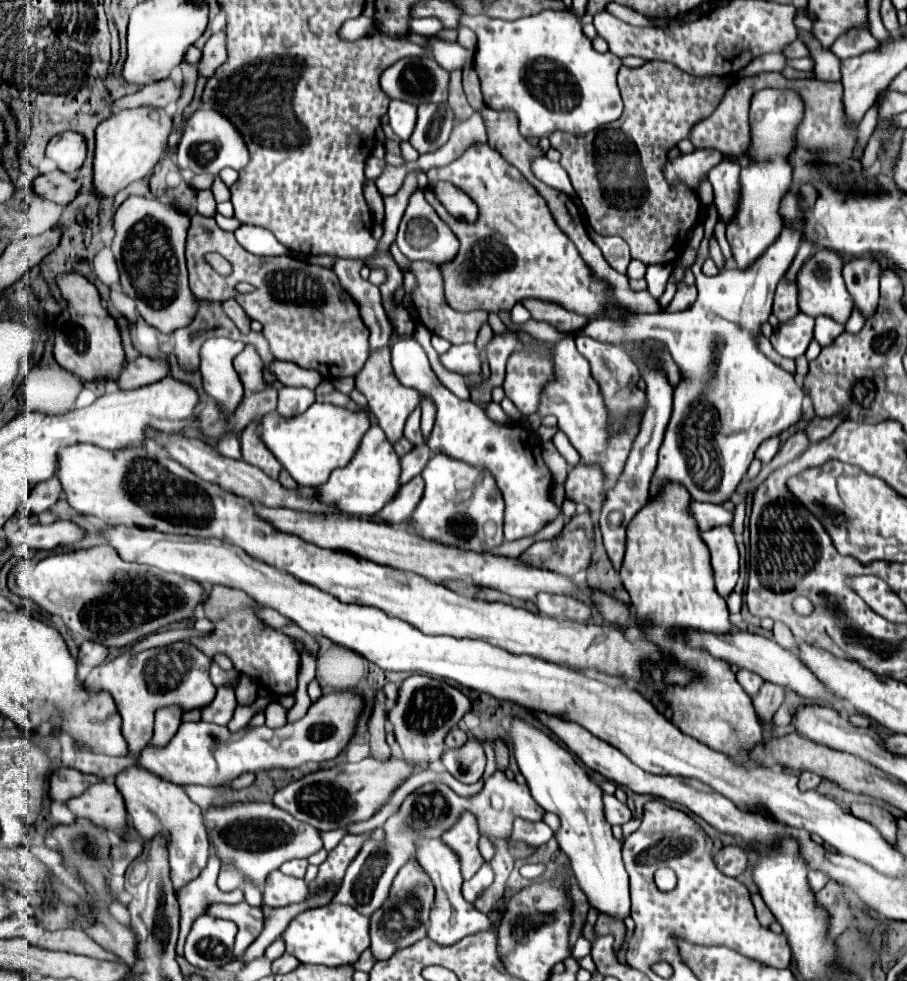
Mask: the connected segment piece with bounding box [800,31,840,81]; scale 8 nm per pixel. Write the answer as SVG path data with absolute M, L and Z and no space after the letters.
M800 31L800 39L808 45L816 65L814 65L814 77L822 81L840 81L840 59L832 51L822 51L818 41L808 37L808 31Z

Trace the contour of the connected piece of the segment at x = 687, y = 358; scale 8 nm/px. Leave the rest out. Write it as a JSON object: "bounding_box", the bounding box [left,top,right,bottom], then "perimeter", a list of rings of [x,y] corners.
{"bounding_box":[578,205,808,505],"perimeter":[[[712,205],[708,206],[707,213],[704,238],[696,265],[692,267],[698,283],[698,299],[690,309],[656,315],[636,313],[622,321],[590,319],[578,335],[622,345],[622,341],[636,341],[640,333],[646,333],[648,339],[666,345],[680,367],[682,381],[674,389],[674,411],[658,453],[650,495],[658,491],[664,479],[672,479],[680,481],[694,501],[722,505],[736,491],[760,443],[784,433],[802,417],[802,401],[808,391],[796,383],[792,373],[780,369],[758,351],[754,335],[768,321],[776,285],[788,271],[804,237],[796,229],[782,229],[764,257],[758,257],[748,269],[726,269],[716,277],[706,277],[701,271],[701,260],[708,258],[709,240],[718,218]]]}

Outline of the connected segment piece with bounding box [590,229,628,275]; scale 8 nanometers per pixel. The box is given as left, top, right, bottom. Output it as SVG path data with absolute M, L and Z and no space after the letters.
M590 229L590 237L596 245L600 245L604 259L618 271L626 275L628 269L628 245L622 237L602 237L594 229Z

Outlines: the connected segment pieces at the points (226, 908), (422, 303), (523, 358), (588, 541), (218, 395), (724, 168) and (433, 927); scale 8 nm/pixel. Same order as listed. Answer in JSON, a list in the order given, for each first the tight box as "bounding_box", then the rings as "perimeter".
[{"bounding_box":[208,901,264,957],"perimeter":[[[246,901],[236,903],[236,905],[214,903],[214,905],[210,905],[208,913],[214,917],[220,917],[220,919],[230,919],[238,925],[238,937],[235,937],[234,943],[236,957],[254,943],[254,939],[260,935],[262,927],[264,927],[262,907],[252,907]]]},{"bounding_box":[410,261,488,345],"perimeter":[[[410,261],[410,271],[416,277],[416,289],[412,293],[412,303],[418,311],[418,319],[422,321],[422,325],[438,335],[444,337],[446,341],[450,341],[452,345],[462,345],[462,343],[474,343],[476,335],[480,331],[480,325],[488,319],[488,313],[484,313],[482,309],[476,309],[474,313],[460,313],[454,311],[444,297],[444,281],[440,277],[440,267],[436,263],[428,263],[428,261]]]},{"bounding_box":[504,343,554,413],"perimeter":[[[548,343],[546,351],[550,353],[550,357],[542,357],[536,351],[532,353],[514,353],[508,359],[508,367],[506,367],[506,379],[504,379],[504,391],[506,397],[524,413],[536,413],[538,409],[538,395],[544,387],[544,383],[548,383],[554,377],[554,345]]]},{"bounding_box":[522,511,594,577],"perimeter":[[[588,511],[578,513],[564,525],[564,529],[554,539],[536,541],[532,547],[528,547],[526,553],[522,553],[522,559],[530,565],[536,565],[536,567],[540,567],[544,561],[548,565],[546,569],[552,569],[552,571],[562,573],[566,577],[578,577],[592,563],[592,539],[594,539],[594,523],[592,523],[590,513]]]},{"bounding_box":[200,339,244,413],"perimeter":[[[212,339],[202,345],[200,371],[204,391],[214,397],[224,413],[232,413],[242,401],[242,383],[232,367],[232,359],[244,349],[244,343],[232,339]]]},{"bounding_box":[708,155,740,223],"perimeter":[[[724,155],[720,165],[716,165],[716,169],[712,169],[712,173],[708,173],[708,179],[714,187],[714,203],[726,223],[730,221],[730,217],[736,211],[738,177],[740,177],[740,165],[736,163],[734,155]]]},{"bounding_box":[416,839,490,947],"perimeter":[[[424,839],[424,841],[420,841],[416,859],[420,861],[420,865],[430,875],[430,879],[436,887],[436,905],[430,913],[430,927],[428,927],[428,937],[434,943],[448,947],[448,945],[458,943],[466,935],[490,929],[488,917],[462,897],[462,891],[460,891],[462,875],[460,875],[460,861],[458,861],[456,853],[452,853],[440,839]]]}]

